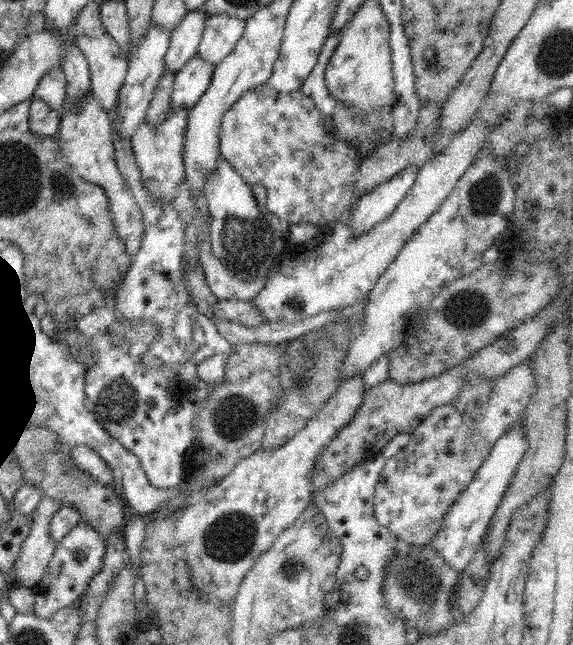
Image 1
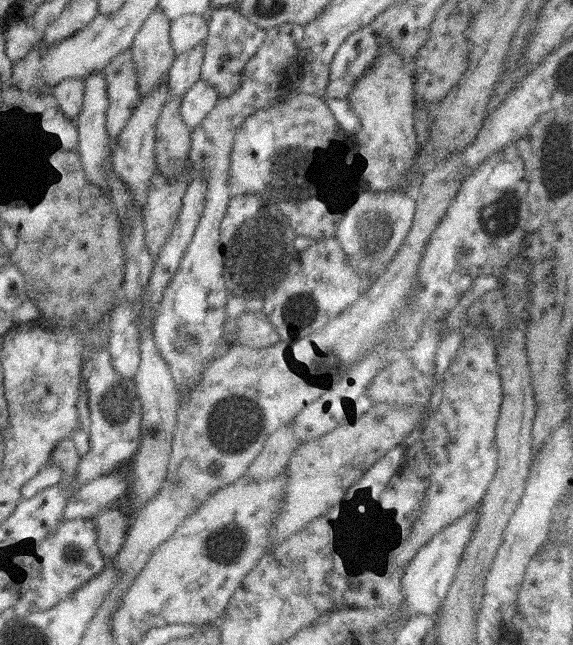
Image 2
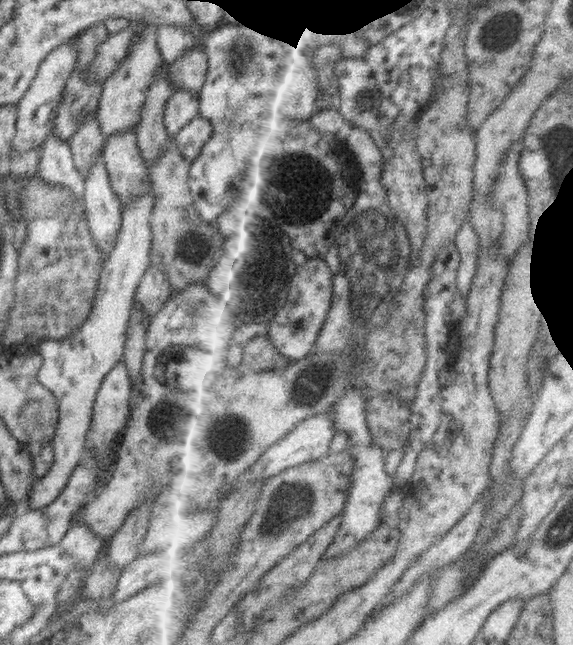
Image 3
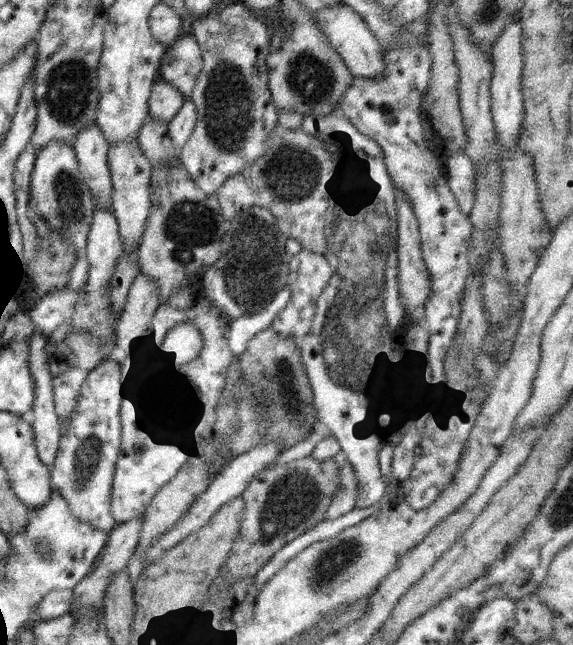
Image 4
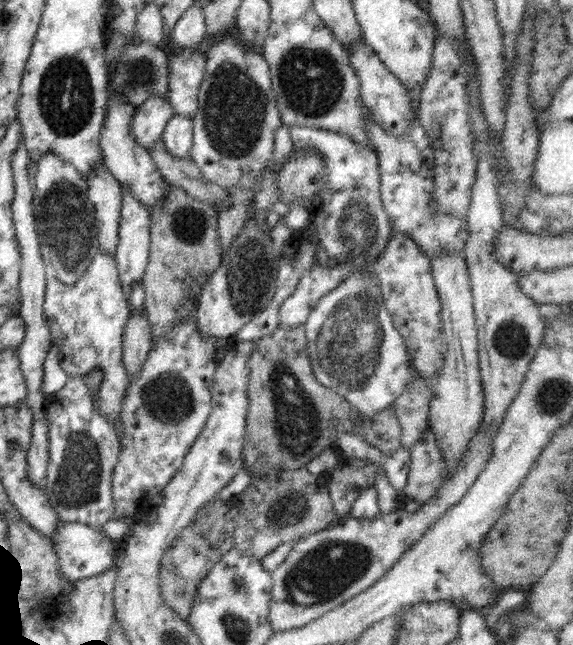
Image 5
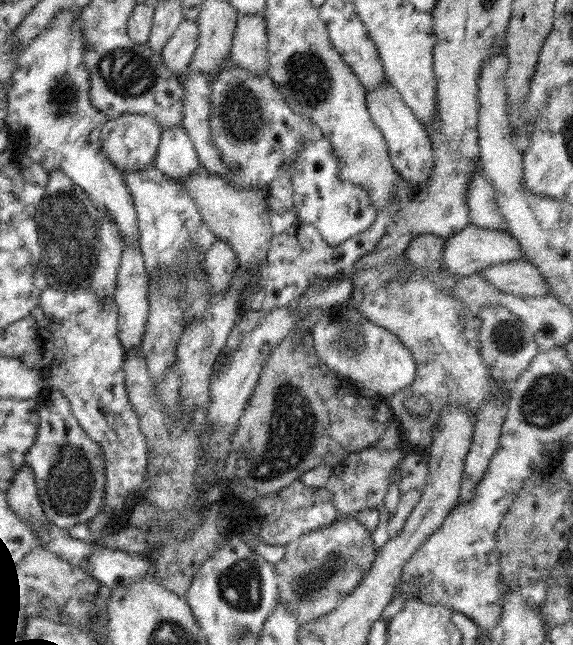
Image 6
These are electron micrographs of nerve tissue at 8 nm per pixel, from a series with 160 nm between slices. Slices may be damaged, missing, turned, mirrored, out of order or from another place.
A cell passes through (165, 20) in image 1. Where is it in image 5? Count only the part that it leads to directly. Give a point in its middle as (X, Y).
(187, 69)

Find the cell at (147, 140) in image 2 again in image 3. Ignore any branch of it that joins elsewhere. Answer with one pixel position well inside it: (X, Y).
(73, 369)

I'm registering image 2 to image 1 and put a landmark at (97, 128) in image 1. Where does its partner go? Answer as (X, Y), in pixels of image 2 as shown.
(112, 128)

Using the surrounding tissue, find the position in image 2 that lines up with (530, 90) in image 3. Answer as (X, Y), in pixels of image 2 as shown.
(522, 69)

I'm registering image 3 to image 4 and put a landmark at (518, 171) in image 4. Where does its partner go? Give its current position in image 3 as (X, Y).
(523, 192)

